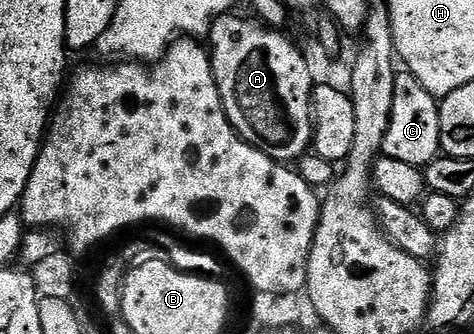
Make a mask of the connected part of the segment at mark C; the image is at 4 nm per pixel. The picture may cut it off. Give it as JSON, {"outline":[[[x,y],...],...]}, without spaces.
{"outline":[[[410,74],[396,77],[394,110],[390,114],[390,126],[386,130],[383,155],[389,160],[406,162],[423,170],[440,151],[440,106],[437,97],[430,95]]]}

